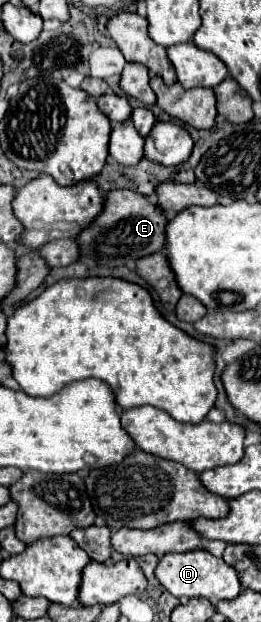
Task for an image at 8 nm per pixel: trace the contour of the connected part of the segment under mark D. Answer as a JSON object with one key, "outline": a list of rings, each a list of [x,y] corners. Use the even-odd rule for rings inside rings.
{"outline":[[[205,550],[161,556],[155,568],[155,576],[177,598],[201,596],[215,604],[217,600],[233,600],[241,592],[241,584],[233,568],[229,568],[229,564],[225,564],[221,558],[215,558]]]}

